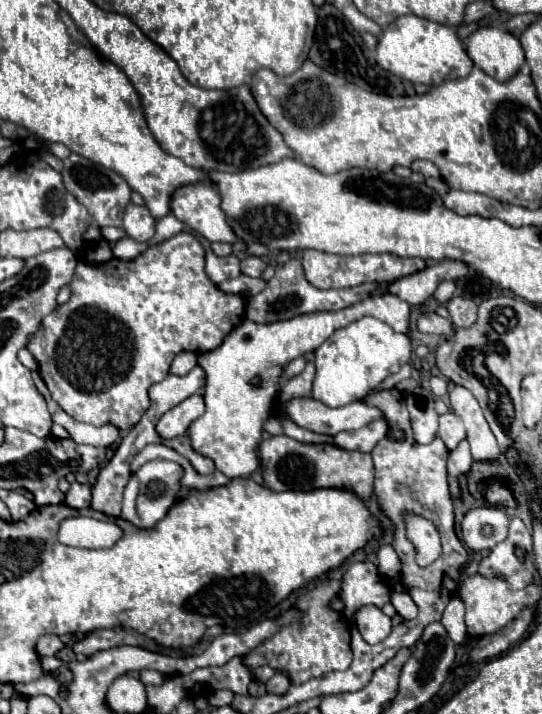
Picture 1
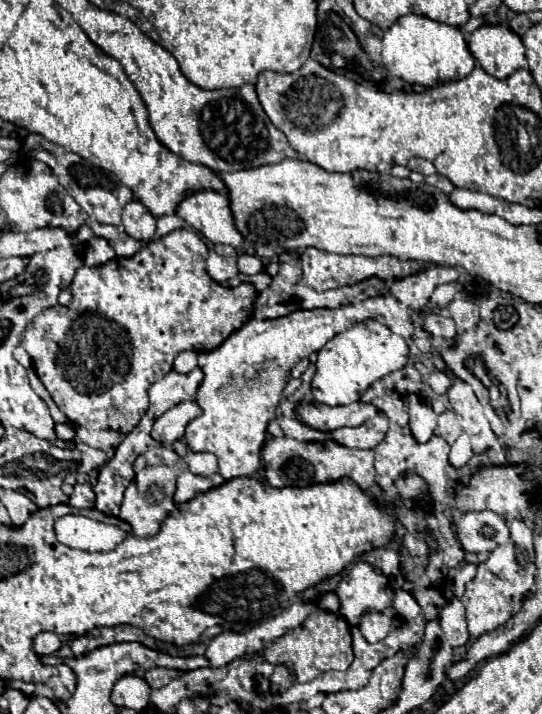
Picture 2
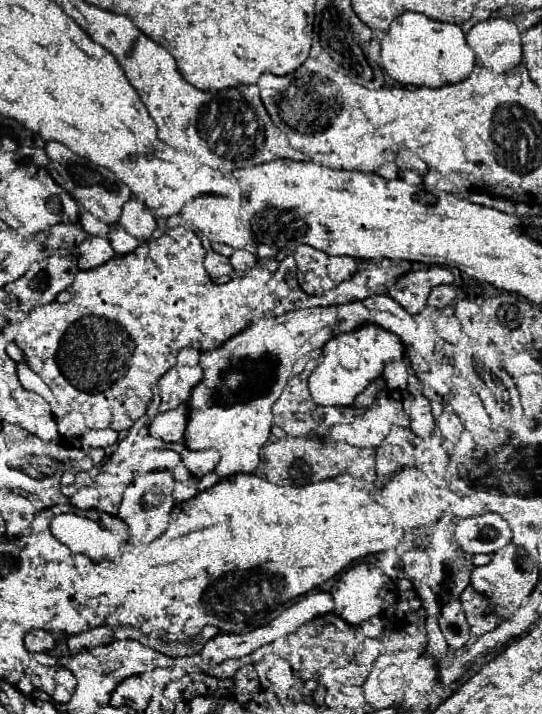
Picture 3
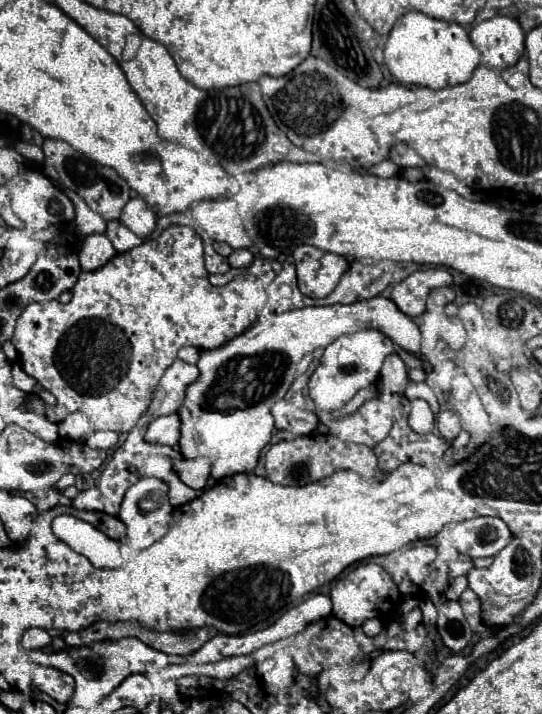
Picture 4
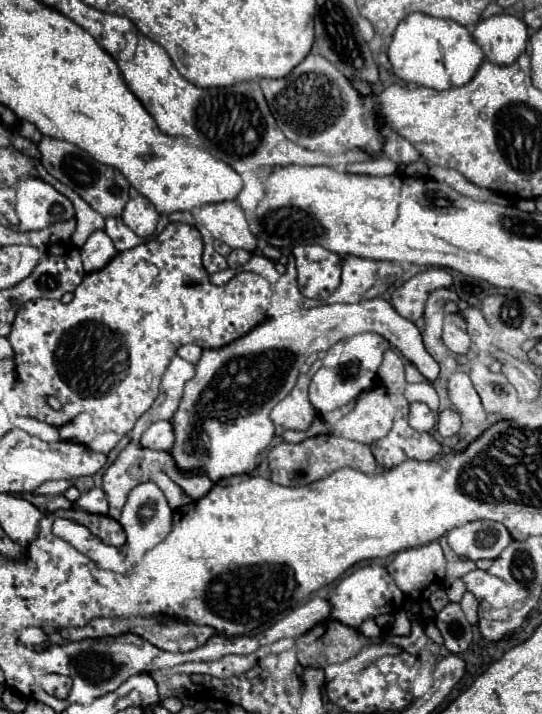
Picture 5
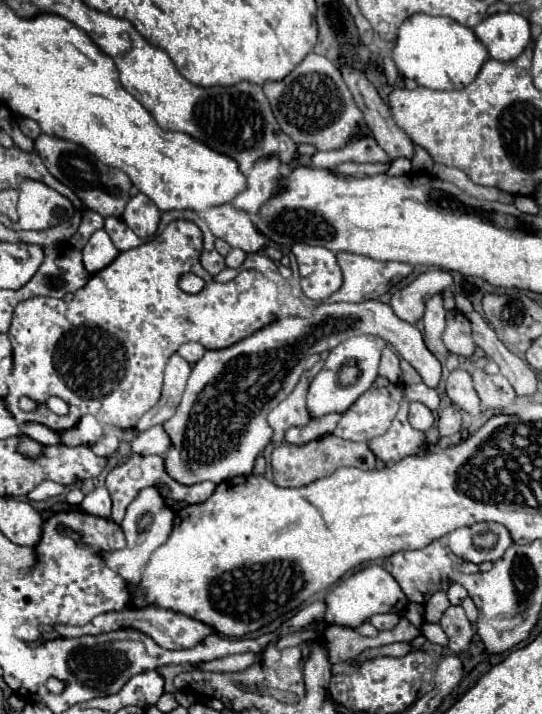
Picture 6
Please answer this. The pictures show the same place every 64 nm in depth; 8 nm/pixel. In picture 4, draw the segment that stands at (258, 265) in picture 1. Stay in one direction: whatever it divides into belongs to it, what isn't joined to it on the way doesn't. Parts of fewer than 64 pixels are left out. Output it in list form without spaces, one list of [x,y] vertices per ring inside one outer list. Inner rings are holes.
[[[234,250],[230,256],[228,256],[228,264],[232,268],[244,268],[252,262],[252,252],[250,250]]]

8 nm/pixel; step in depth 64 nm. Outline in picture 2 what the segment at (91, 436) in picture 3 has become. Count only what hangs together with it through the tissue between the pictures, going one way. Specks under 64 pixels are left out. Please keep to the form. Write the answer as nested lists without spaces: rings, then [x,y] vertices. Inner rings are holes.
[[[76,428],[76,436],[80,442],[92,446],[92,448],[108,448],[112,444],[116,444],[118,440],[118,432],[116,430],[88,430],[88,428]]]

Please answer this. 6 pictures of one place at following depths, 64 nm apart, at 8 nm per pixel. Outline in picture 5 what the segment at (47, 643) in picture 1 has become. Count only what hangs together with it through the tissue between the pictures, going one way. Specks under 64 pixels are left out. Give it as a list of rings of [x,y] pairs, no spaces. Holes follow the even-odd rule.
[[[30,626],[30,628],[20,630],[18,638],[20,638],[20,642],[28,644],[29,647],[34,647],[36,644],[42,644],[42,642],[46,640],[46,634],[44,634],[40,628],[32,628],[32,626]]]

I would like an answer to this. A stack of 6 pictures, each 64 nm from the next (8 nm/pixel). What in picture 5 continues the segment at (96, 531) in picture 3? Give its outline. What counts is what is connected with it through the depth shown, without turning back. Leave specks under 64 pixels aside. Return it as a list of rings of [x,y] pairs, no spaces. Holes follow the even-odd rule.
[[[144,482],[140,486],[136,486],[130,496],[128,496],[128,502],[124,504],[124,510],[122,510],[121,520],[119,520],[124,532],[126,532],[126,544],[124,548],[114,548],[114,546],[106,546],[102,544],[98,538],[94,538],[88,528],[76,524],[76,522],[70,522],[70,520],[64,520],[64,518],[58,518],[54,522],[54,534],[58,538],[64,538],[68,540],[76,550],[84,552],[88,558],[92,558],[98,566],[104,566],[112,572],[122,572],[126,574],[132,566],[136,566],[138,560],[142,560],[142,556],[152,550],[156,544],[160,544],[168,532],[172,530],[172,510],[164,498],[164,494],[160,492],[160,488],[152,482]]]

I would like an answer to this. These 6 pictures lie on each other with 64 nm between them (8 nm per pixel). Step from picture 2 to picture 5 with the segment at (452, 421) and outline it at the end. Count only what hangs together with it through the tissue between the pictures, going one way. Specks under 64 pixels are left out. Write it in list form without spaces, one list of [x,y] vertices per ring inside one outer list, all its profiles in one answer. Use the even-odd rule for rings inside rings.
[[[442,410],[442,412],[438,412],[438,426],[436,426],[436,430],[438,430],[440,436],[448,438],[448,436],[458,434],[460,426],[462,426],[462,420],[460,420],[458,412],[454,412],[454,410]]]

